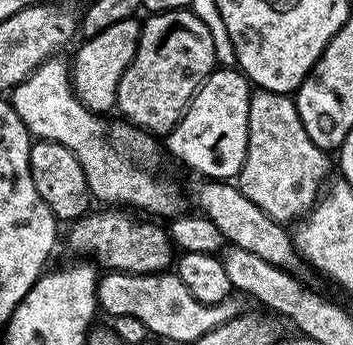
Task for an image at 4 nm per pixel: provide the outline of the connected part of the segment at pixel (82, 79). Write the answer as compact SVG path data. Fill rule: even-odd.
M137 17L125 18L120 24L112 24L104 32L85 39L75 52L74 62L72 58L74 93L92 113L106 116L117 107L120 76L124 76L128 64L132 64L132 56L136 56L141 31L142 22Z

